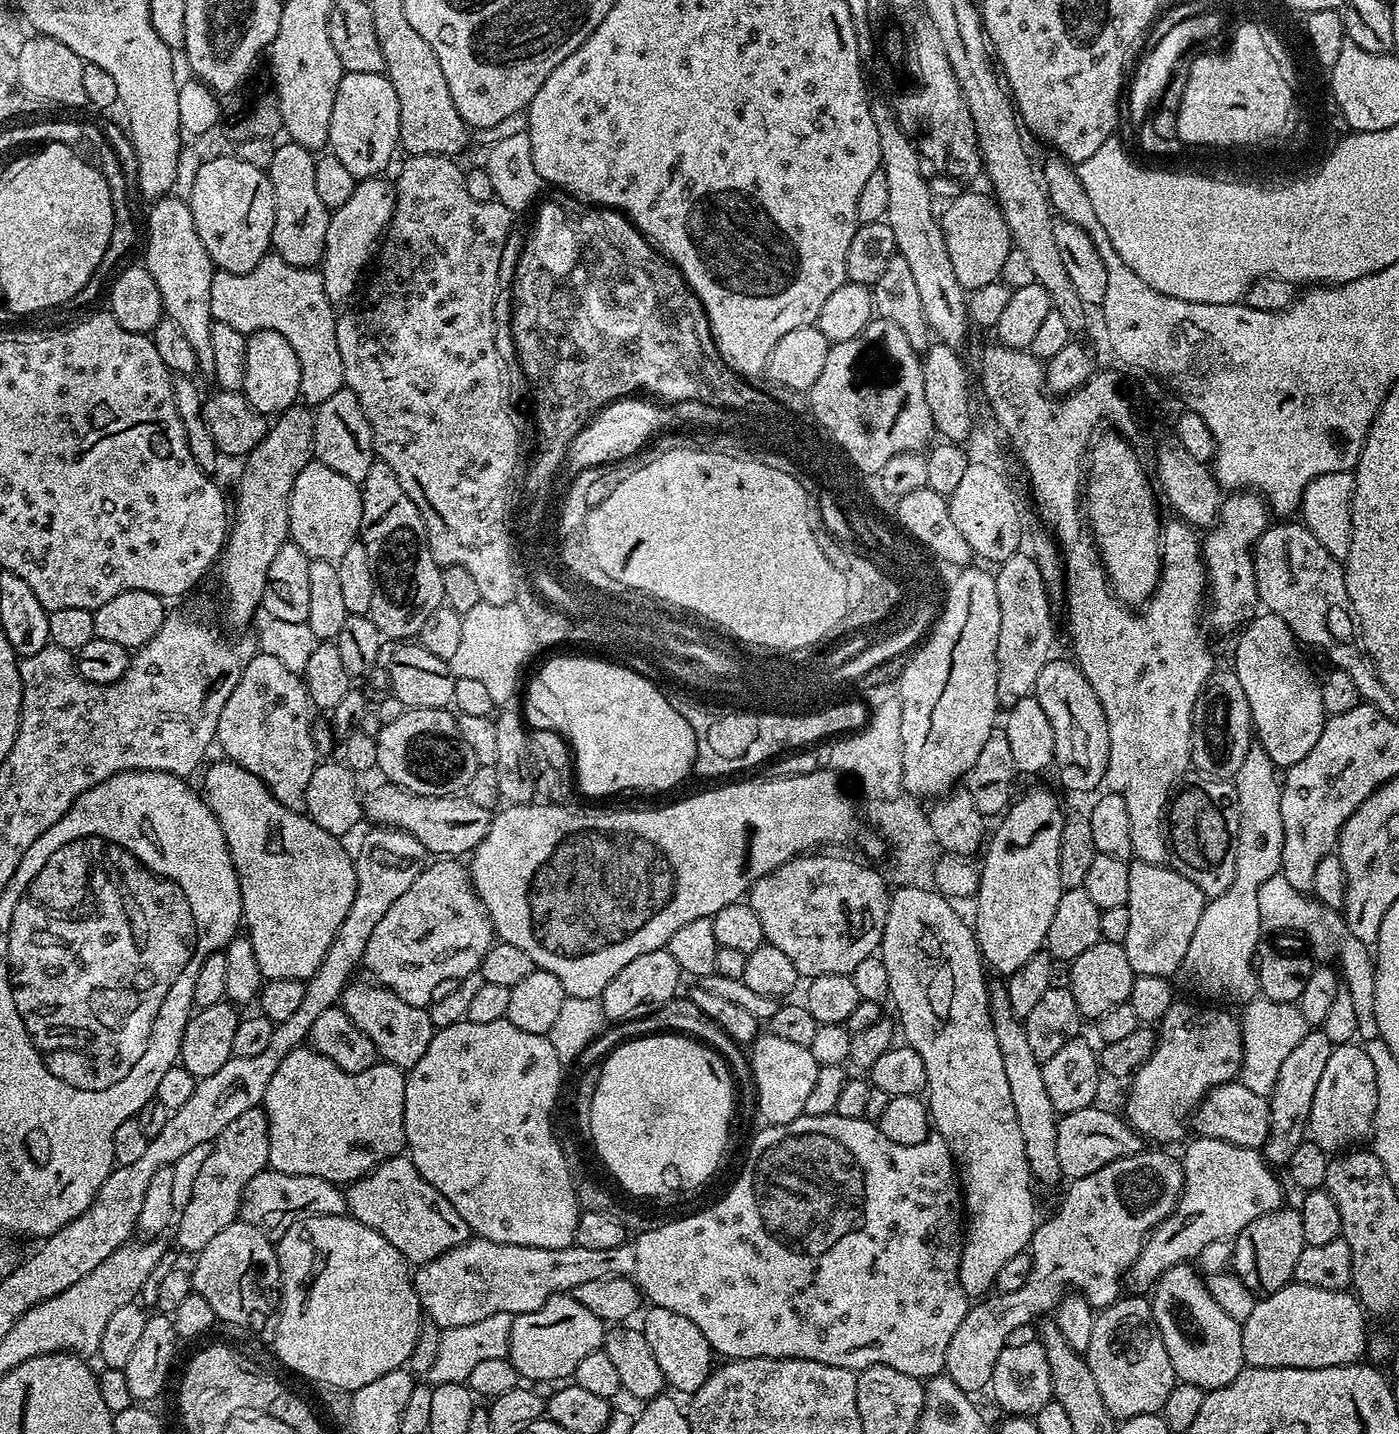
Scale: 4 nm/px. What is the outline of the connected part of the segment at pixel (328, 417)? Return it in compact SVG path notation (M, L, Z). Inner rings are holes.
M345 386L338 394L326 398L315 409L312 421L312 451L315 459L325 464L330 470L336 470L346 478L363 482L366 470L370 470L374 453L370 447L370 429L364 421L360 402L350 389Z

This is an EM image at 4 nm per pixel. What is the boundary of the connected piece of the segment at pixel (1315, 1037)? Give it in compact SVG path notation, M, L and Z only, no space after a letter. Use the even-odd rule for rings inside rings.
M1310 1030L1294 1050L1290 1050L1282 1070L1278 1072L1278 1082L1274 1082L1272 1094L1268 1097L1270 1106L1270 1134L1265 1141L1262 1155L1273 1166L1287 1165L1290 1154L1306 1139L1306 1129L1311 1118L1311 1103L1321 1081L1322 1072L1329 1061L1333 1044L1323 1030Z

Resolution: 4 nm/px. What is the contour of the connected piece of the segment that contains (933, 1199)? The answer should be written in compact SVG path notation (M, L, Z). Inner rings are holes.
M835 1114L803 1115L794 1122L770 1124L761 1129L748 1148L748 1158L744 1162L740 1177L717 1204L704 1208L693 1216L684 1216L681 1220L670 1221L669 1224L657 1223L647 1228L645 1232L636 1232L633 1240L632 1237L625 1239L624 1244L614 1246L614 1250L586 1250L575 1246L542 1250L513 1244L499 1244L479 1238L469 1238L466 1243L446 1250L440 1256L419 1265L412 1277L412 1284L416 1287L416 1297L420 1300L423 1315L427 1319L429 1316L432 1319L429 1321L441 1330L454 1326L470 1326L474 1322L482 1322L503 1312L509 1314L536 1312L548 1300L564 1294L560 1292L571 1293L578 1286L582 1286L582 1282L620 1276L639 1288L641 1297L649 1305L674 1310L674 1314L682 1314L682 1318L692 1322L704 1336L713 1353L717 1357L724 1356L720 1358L809 1360L822 1362L826 1366L853 1370L863 1370L881 1364L890 1366L894 1370L902 1370L902 1374L910 1374L917 1378L941 1375L944 1372L946 1346L950 1346L950 1338L954 1338L962 1318L966 1318L970 1307L970 1298L962 1290L958 1278L960 1255L964 1249L962 1189L958 1183L958 1169L953 1161L952 1151L946 1146L944 1139L929 1134L925 1140L918 1142L918 1146L898 1146L898 1142L890 1142L890 1138L886 1138L886 1134L882 1134L873 1121L863 1118L842 1118Z

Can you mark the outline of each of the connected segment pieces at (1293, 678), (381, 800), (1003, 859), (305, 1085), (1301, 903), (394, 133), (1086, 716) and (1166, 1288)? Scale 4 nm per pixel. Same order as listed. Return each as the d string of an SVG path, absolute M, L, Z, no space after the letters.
M1272 612L1253 616L1243 625L1239 636L1234 671L1238 682L1242 682L1242 690L1246 690L1255 739L1270 754L1277 769L1287 770L1310 754L1324 729L1326 717L1320 680L1304 661L1294 633Z
M387 782L381 783L381 788L376 788L368 797L363 797L362 812L368 815L373 825L383 826L385 828L400 828L403 832L408 832L414 838L418 838L418 842L424 847L425 853L431 854L436 858L460 858L471 853L476 848L478 842L482 840L488 832L490 823L489 809L482 806L474 806L474 802L470 802L467 796L463 794L453 794L450 796L419 796L413 792L406 792L402 788L396 787L394 784Z
M1032 788L1019 800L1003 813L1001 824L983 849L980 891L974 897L976 944L985 965L1001 972L1004 978L1026 966L1032 955L1045 947L1046 930L1050 930L1058 898L1064 891L1058 878L1065 818L1060 802L1044 788Z
M311 1047L295 1048L274 1070L262 1105L268 1114L271 1167L320 1176L337 1186L348 1186L368 1175L376 1165L405 1151L404 1082L406 1076L392 1064L377 1062L365 1072L346 1072L334 1060L319 1056Z
M1282 874L1271 876L1266 878L1266 882L1262 882L1258 890L1258 914L1260 927L1265 933L1276 932L1279 928L1285 928L1288 932L1305 932L1312 948L1311 953L1318 960L1322 959L1319 961L1330 962L1330 959L1337 958L1343 983L1350 990L1350 998L1353 999L1358 1023L1357 1037L1364 1042L1379 1039L1380 1031L1374 1016L1374 954L1369 945L1358 942L1358 938L1349 933L1343 915L1337 909L1327 908L1309 893L1294 890L1294 886L1290 886L1290 882Z
M345 72L338 82L334 110L330 114L327 147L331 155L336 156L358 182L371 180L387 170L392 155L398 152L399 142L398 94L394 94L394 86L387 75Z
M1050 658L1042 666L1034 689L1036 701L1042 705L1054 729L1054 772L1060 775L1062 787L1072 792L1095 793L1095 788L1105 783L1110 762L1110 730L1104 707L1080 665L1071 659L1056 659Z
M1191 1263L1179 1264L1163 1272L1151 1289L1150 1303L1177 1381L1211 1390L1234 1382L1246 1366L1242 1354L1242 1324L1230 1318L1230 1314L1210 1298L1207 1283L1202 1276L1200 1280L1192 1267Z

